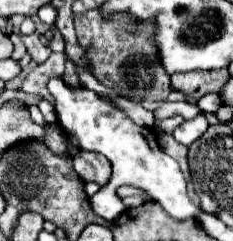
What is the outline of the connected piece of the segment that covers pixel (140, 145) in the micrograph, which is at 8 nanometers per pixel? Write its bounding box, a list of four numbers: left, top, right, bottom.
[48,79,200,221]

